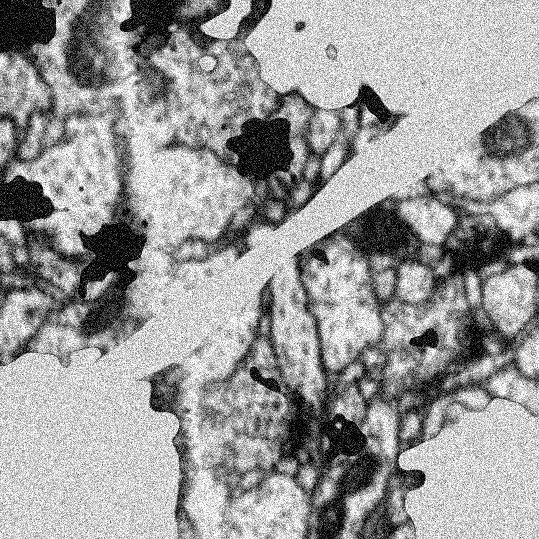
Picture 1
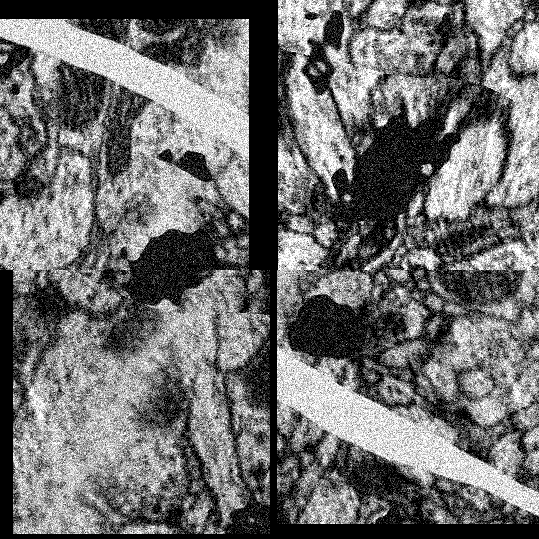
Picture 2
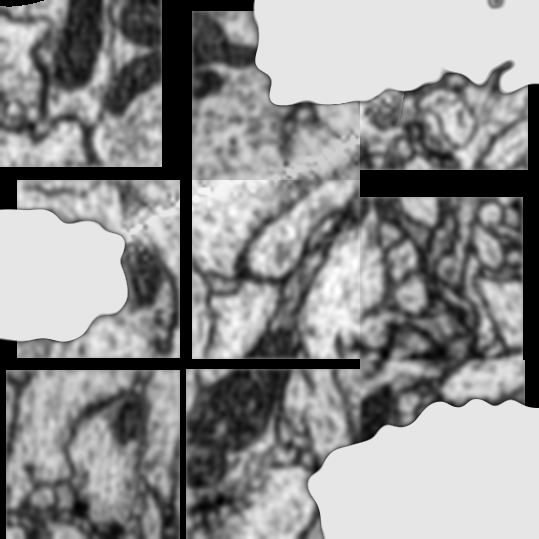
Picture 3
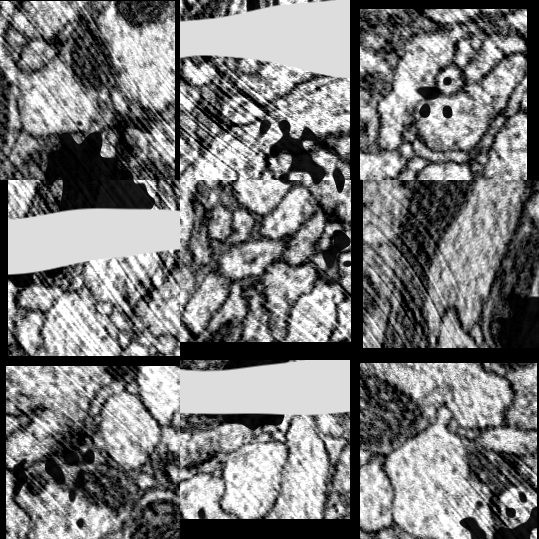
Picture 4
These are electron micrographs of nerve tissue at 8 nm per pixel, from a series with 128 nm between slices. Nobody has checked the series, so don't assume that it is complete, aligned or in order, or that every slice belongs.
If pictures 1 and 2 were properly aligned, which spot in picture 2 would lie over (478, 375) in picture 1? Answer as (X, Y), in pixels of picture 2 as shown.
(487, 116)

